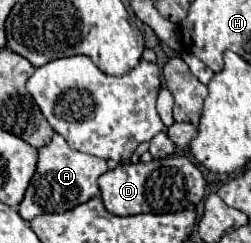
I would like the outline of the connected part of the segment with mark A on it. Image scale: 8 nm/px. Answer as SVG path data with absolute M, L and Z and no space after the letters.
M59 134L53 136L51 144L43 146L39 150L39 162L37 162L37 172L27 188L27 194L23 202L19 204L19 214L23 220L31 222L39 214L61 214L67 212L99 194L97 178L107 172L107 162L103 158L83 154L79 150L69 148L65 138Z

